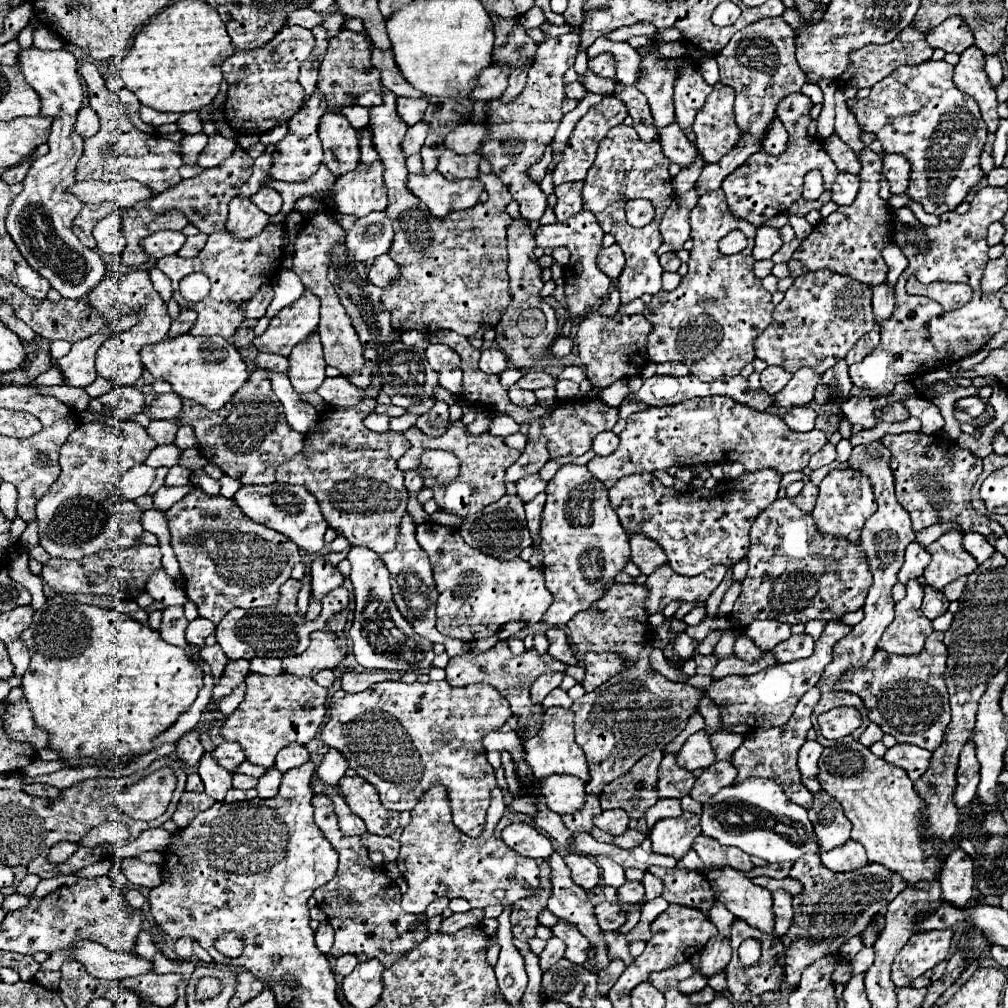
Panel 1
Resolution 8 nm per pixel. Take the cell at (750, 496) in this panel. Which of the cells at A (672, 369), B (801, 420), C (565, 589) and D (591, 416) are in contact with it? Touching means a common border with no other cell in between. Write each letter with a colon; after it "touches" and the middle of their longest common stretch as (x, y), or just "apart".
A: apart
B: apart
C: touches (616, 513)
D: apart

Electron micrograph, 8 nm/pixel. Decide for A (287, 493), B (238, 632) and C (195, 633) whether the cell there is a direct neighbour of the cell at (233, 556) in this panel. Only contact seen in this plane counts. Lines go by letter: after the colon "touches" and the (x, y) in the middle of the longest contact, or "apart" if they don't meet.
A: touches (274, 530)
B: touches (255, 607)
C: touches (207, 619)

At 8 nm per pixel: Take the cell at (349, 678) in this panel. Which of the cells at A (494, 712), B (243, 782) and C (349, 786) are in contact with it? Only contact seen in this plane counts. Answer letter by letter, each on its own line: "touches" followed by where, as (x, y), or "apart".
A: touches (367, 687)
B: apart
C: apart

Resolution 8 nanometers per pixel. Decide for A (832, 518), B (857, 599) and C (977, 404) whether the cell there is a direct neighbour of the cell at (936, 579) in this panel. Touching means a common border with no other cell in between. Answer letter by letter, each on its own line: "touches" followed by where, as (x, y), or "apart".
A: apart
B: apart
C: apart

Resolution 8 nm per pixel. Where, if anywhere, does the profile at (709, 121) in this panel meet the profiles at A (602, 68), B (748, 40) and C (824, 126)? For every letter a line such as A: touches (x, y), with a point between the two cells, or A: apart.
A: apart
B: touches (733, 120)
C: apart

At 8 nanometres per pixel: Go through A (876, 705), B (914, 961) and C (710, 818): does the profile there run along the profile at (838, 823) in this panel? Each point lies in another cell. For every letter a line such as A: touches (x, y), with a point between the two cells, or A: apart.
A: apart
B: apart
C: touches (813, 831)

